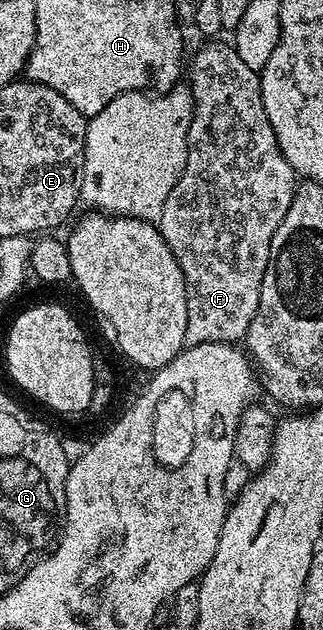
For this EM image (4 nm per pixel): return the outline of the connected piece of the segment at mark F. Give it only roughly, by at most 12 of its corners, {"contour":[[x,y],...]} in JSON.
{"contour":[[187,65],[159,228],[186,346],[244,342],[295,174],[258,70]]}

